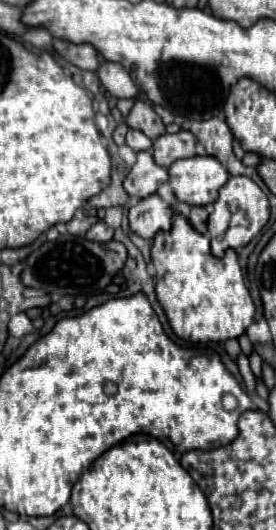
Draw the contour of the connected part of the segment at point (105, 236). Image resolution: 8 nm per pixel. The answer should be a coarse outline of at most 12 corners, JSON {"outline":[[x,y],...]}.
{"outline":[[104,221],[94,223],[86,237],[96,243],[112,239],[114,229]]}

